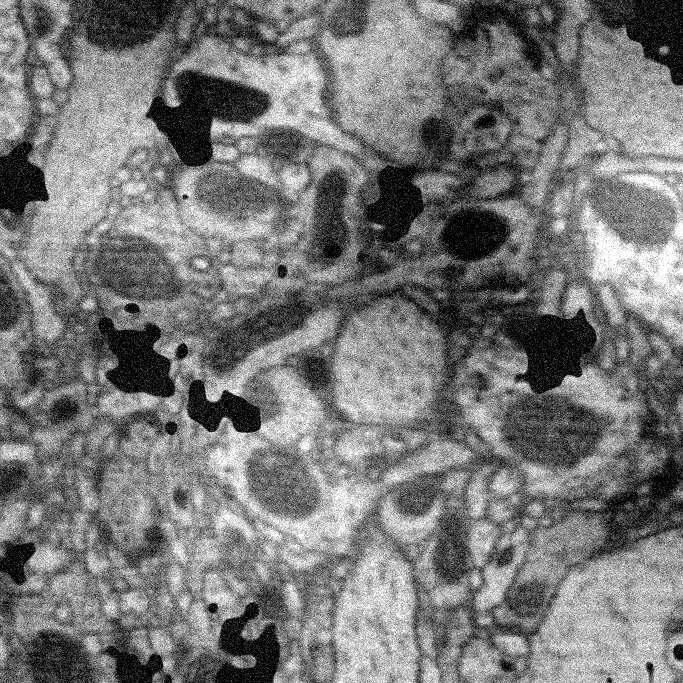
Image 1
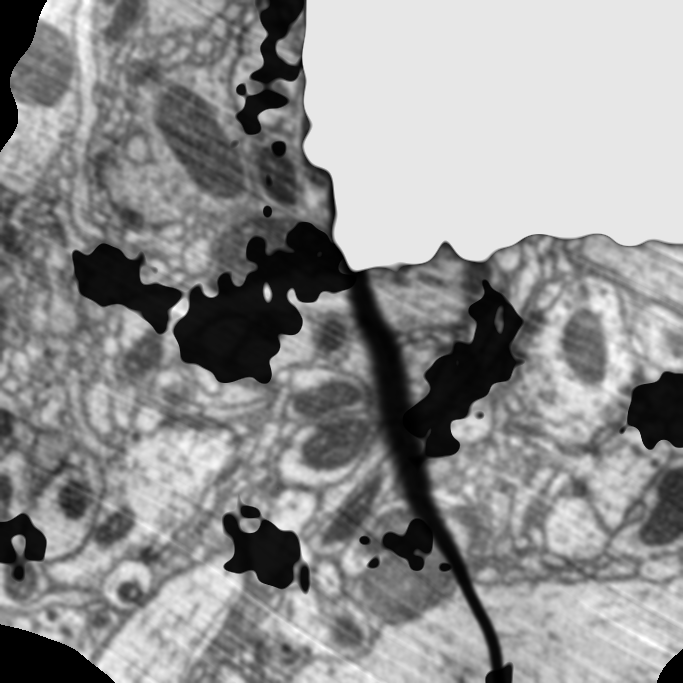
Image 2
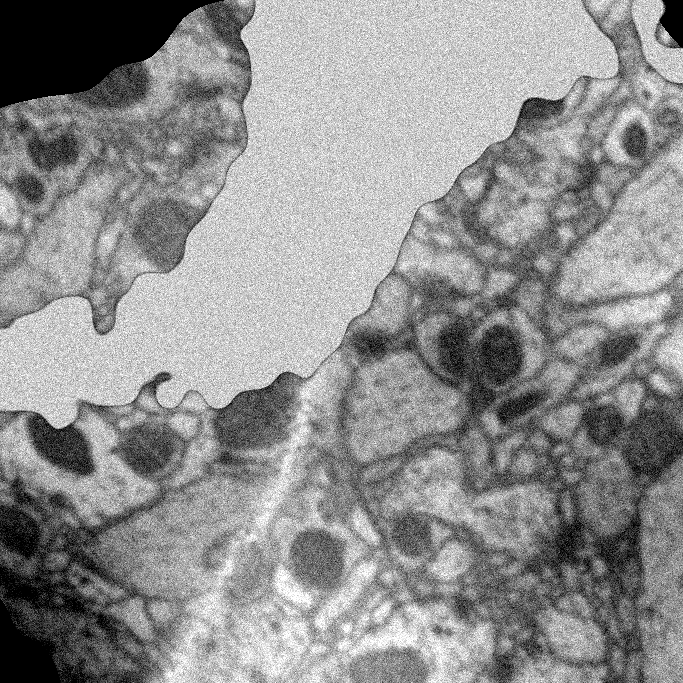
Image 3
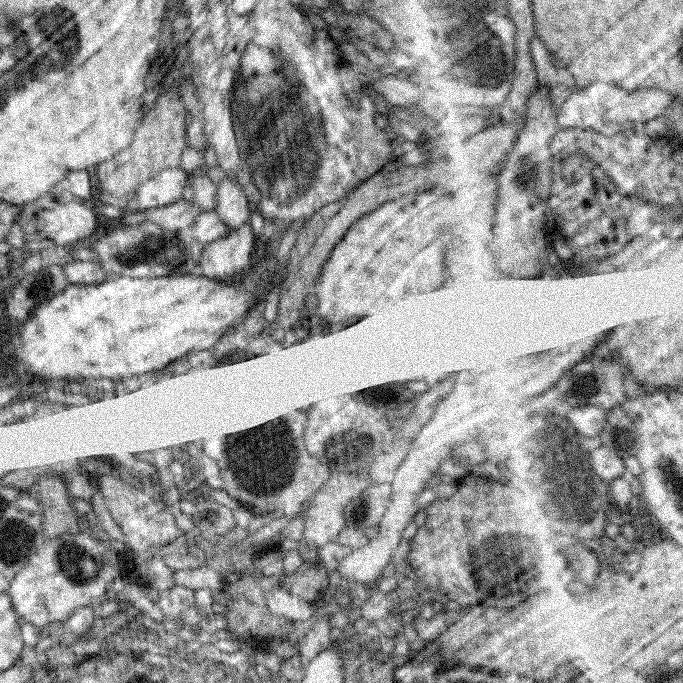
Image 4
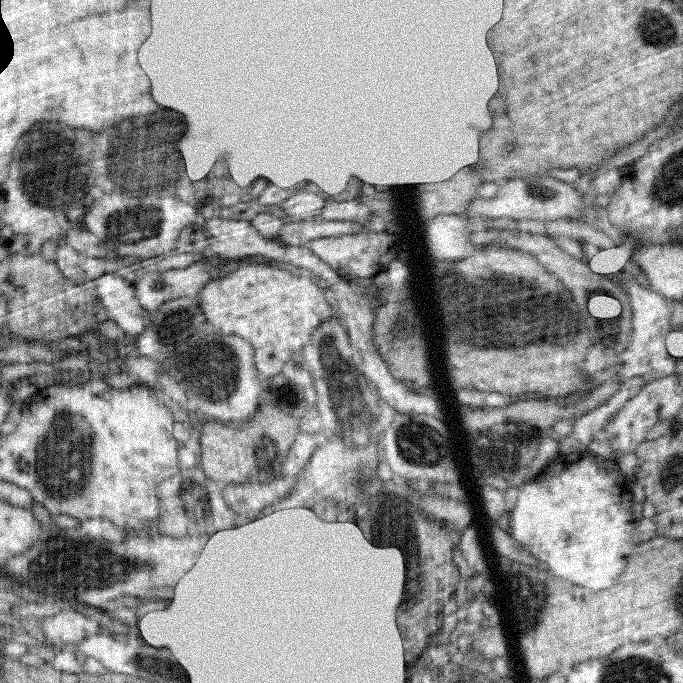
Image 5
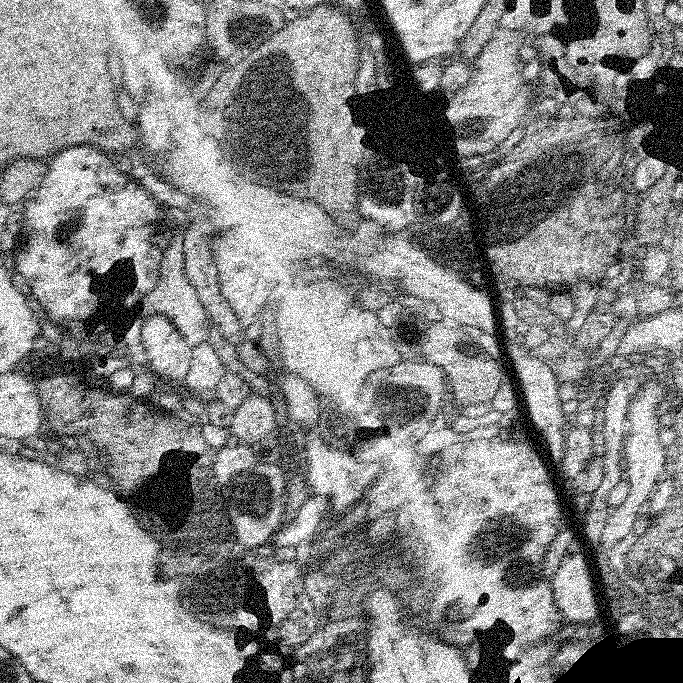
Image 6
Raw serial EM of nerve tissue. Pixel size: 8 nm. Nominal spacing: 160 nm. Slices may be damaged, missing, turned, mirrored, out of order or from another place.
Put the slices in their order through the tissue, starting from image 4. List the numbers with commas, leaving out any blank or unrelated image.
4, 1, 3, 2, 6, 5

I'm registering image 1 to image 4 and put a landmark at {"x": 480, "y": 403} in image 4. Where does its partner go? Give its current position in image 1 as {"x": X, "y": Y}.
{"x": 302, "y": 263}

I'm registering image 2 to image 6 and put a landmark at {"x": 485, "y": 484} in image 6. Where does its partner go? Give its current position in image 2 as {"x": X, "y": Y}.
{"x": 189, "y": 462}

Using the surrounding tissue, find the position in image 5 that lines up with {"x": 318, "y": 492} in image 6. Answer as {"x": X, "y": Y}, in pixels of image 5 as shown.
{"x": 124, "y": 285}

